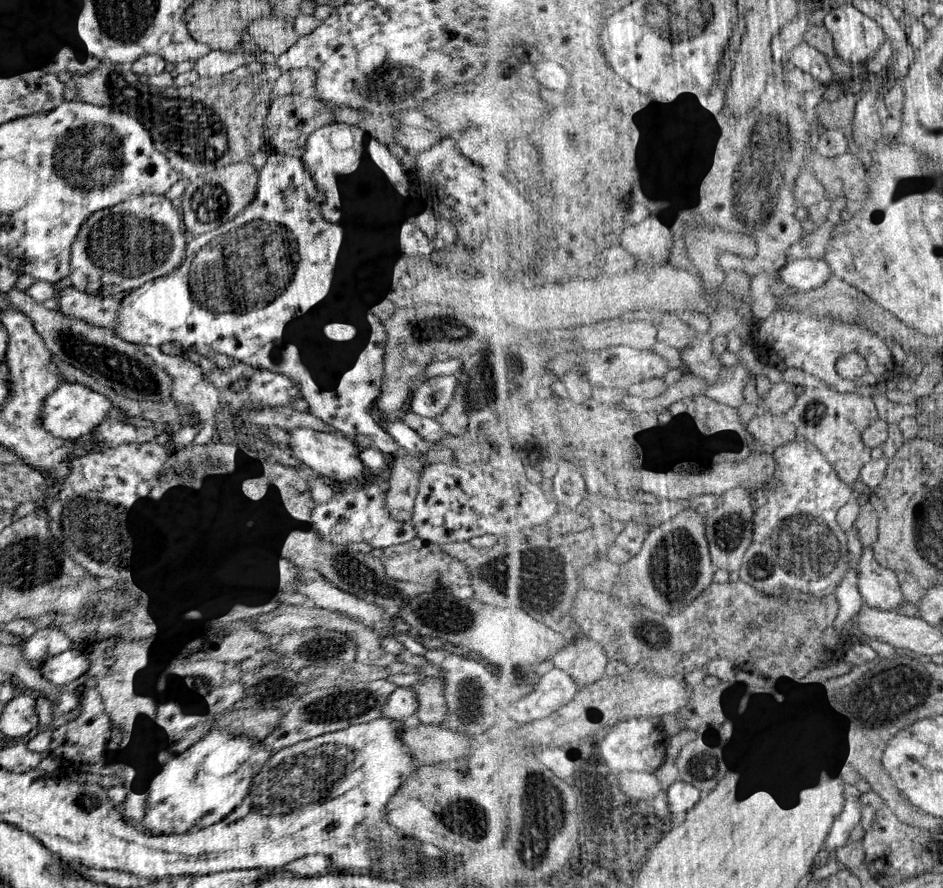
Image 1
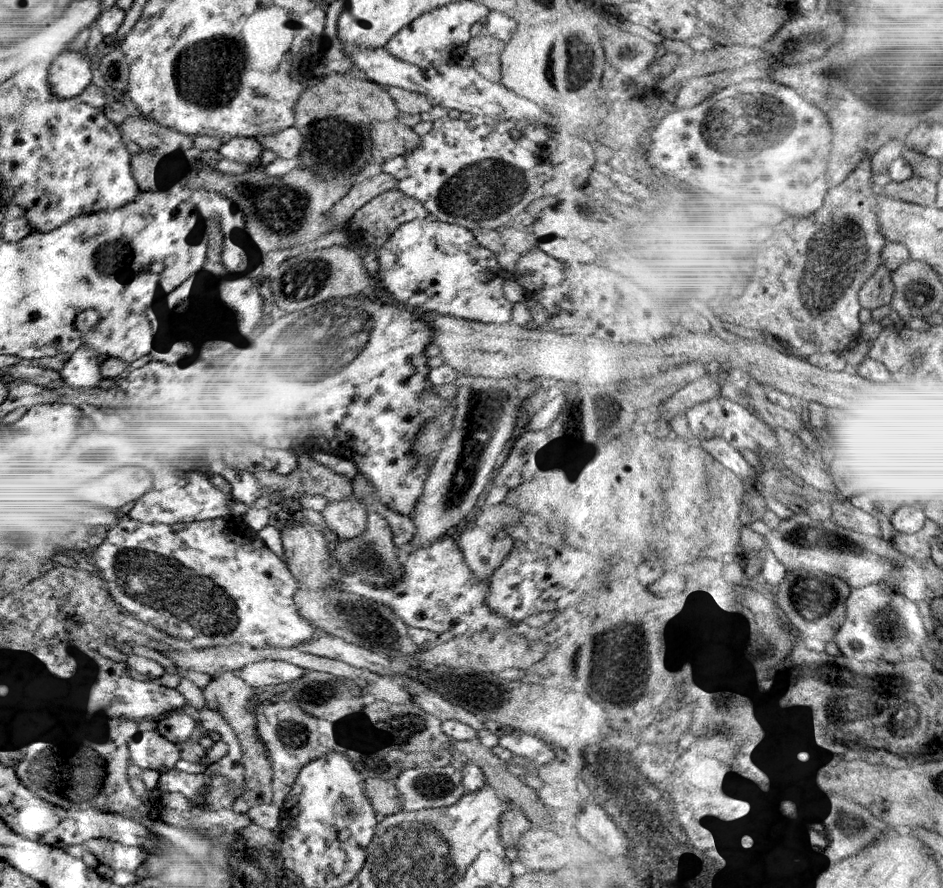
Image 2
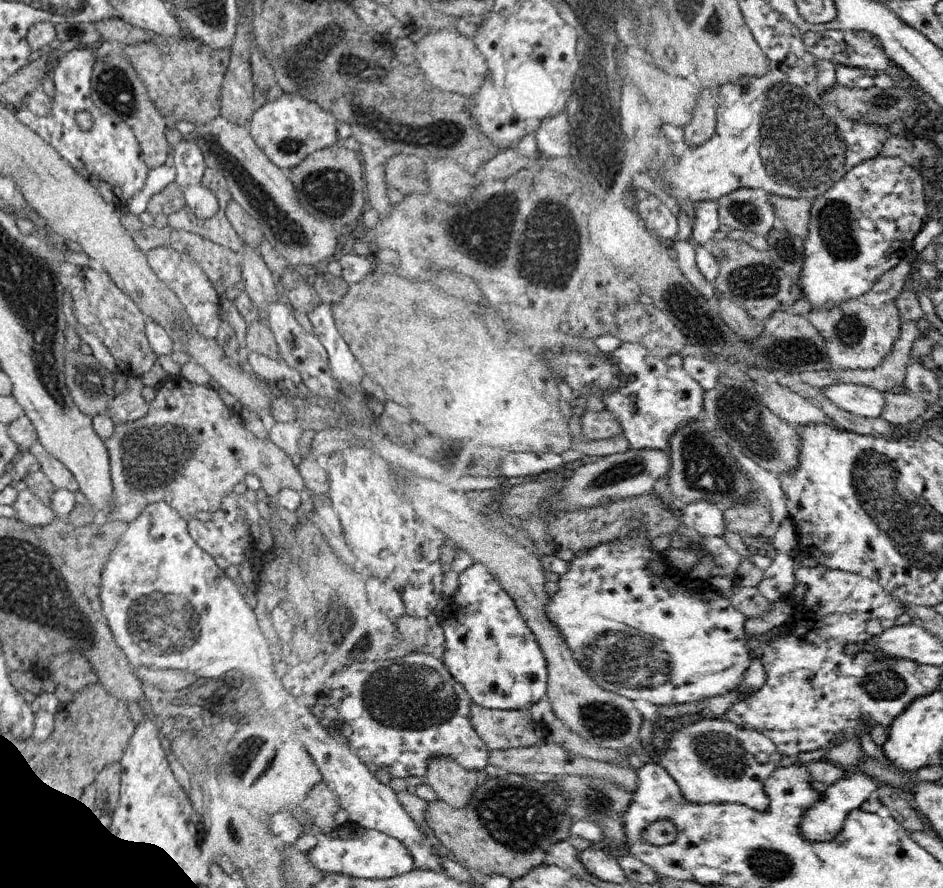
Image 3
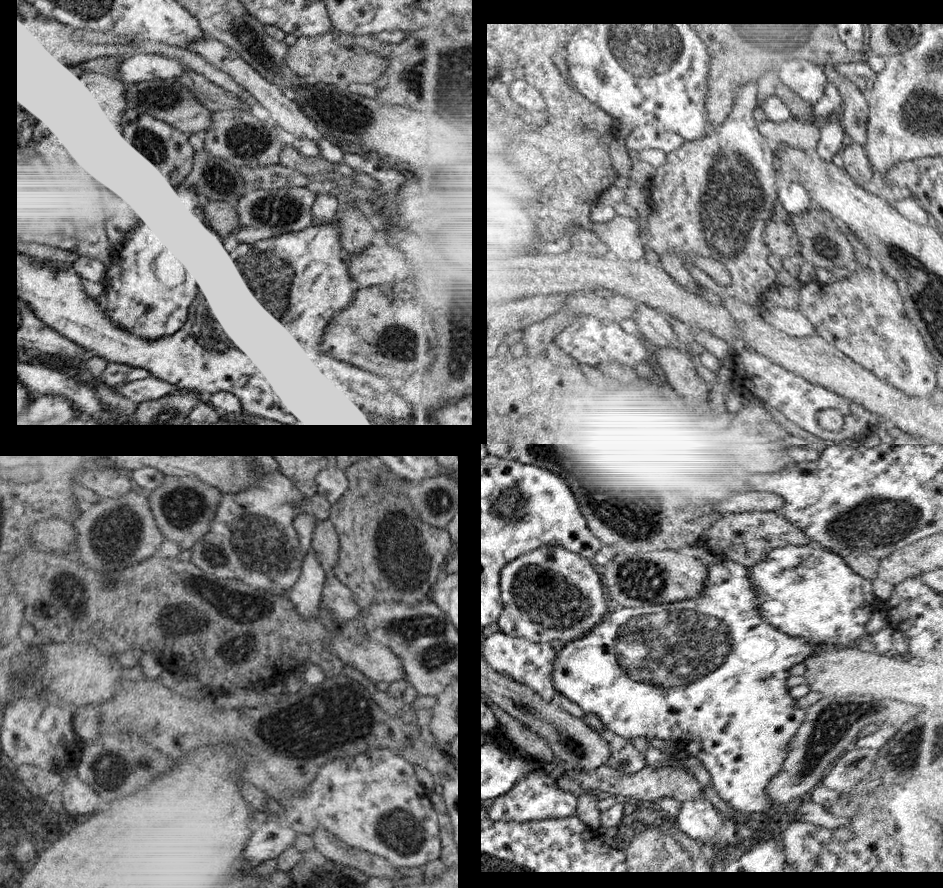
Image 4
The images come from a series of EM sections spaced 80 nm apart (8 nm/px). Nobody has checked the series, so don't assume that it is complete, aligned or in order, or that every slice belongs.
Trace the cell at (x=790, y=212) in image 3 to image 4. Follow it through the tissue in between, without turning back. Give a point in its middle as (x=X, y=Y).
(x=221, y=217)

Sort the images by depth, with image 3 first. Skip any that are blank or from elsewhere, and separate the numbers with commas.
3, 2, 4, 1

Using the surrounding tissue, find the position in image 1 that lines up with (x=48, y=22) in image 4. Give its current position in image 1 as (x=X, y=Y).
(x=91, y=585)

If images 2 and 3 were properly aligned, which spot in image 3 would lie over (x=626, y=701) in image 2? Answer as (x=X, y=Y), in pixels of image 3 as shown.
(x=560, y=208)

